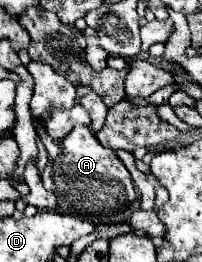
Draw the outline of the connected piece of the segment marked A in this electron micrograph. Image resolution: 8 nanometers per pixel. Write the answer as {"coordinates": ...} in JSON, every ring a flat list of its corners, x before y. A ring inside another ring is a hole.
{"coordinates":[[77,124,64,139,62,139,62,155,46,165,42,173,44,187,52,191,58,199,60,211,70,211,72,215,86,215,86,219,102,219,116,211,126,211,134,199,134,183,118,159,116,151,98,143,90,127]]}

